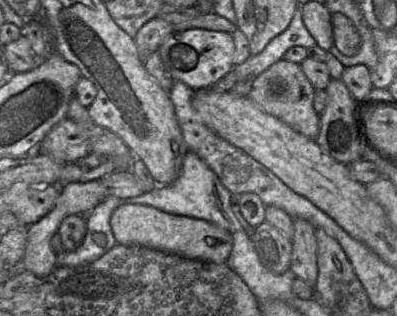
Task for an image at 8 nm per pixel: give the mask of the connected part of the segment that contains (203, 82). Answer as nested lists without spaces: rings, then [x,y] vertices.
[[[188,29],[174,32],[159,46],[158,51],[165,67],[175,81],[181,81],[196,90],[208,89],[234,66],[235,43],[231,33],[205,29]]]

